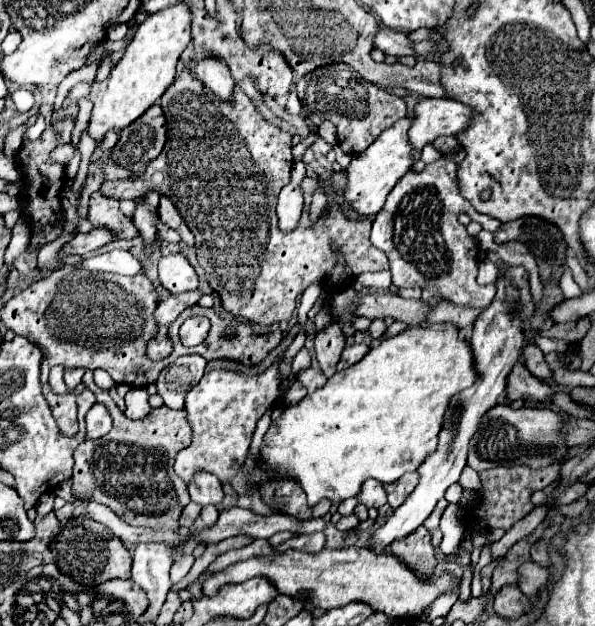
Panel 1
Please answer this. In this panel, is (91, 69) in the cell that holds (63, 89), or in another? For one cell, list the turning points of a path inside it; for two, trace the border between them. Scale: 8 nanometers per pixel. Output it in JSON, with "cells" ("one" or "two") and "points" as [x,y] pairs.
{"cells":"one","points":[[76,76]]}

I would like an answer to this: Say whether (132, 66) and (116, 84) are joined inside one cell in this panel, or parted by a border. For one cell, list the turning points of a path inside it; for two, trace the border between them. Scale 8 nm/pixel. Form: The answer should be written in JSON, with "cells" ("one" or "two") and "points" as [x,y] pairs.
{"cells":"one","points":[[118,86]]}

